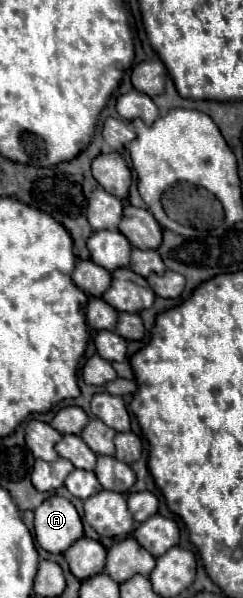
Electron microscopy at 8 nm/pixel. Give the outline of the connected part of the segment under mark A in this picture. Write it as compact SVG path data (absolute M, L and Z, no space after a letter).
M49 497L35 509L35 537L47 553L63 553L83 537L83 523L69 499Z

